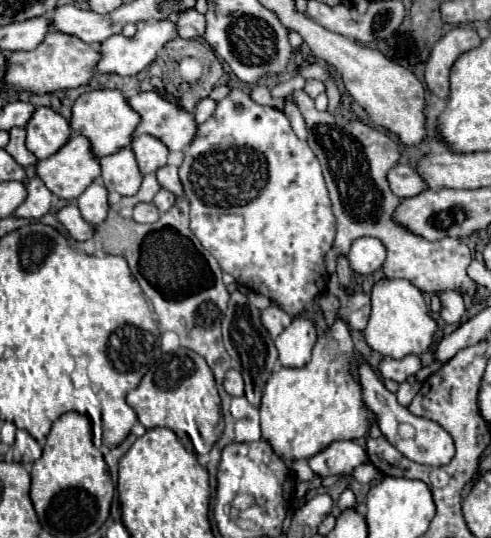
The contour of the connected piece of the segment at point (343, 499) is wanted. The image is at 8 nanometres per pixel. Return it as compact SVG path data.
M346 489L342 495L340 495L340 501L338 501L338 507L342 509L342 511L346 511L346 509L358 509L358 503L356 503L356 497L354 497L354 493L350 491L350 489Z

